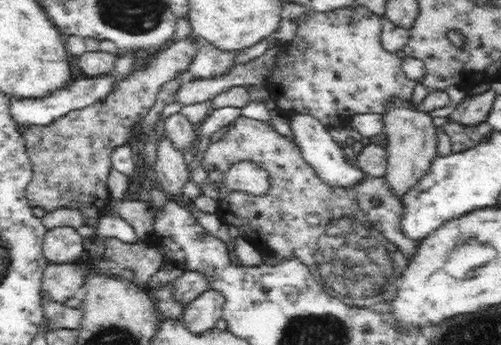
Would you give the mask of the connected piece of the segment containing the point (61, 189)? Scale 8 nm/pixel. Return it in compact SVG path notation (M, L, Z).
M190 34L179 40L171 41L162 50L153 55L141 69L134 71L128 79L120 81L114 91L106 96L106 99L97 101L89 106L76 108L67 111L66 115L52 121L50 125L30 125L22 128L22 136L26 140L28 155L32 160L34 175L30 183L26 186L25 194L32 207L41 207L46 212L58 209L60 207L70 207L70 209L82 209L86 213L86 225L92 227L94 233L84 238L84 250L90 251L92 245L96 242L106 242L107 237L97 236L97 226L99 219L106 208L109 197L107 190L107 177L112 171L110 163L110 154L114 148L124 146L128 138L134 139L137 131L148 114L148 111L154 107L156 97L160 89L174 81L180 73L190 72L190 65L198 53L198 49L203 45L203 39Z

